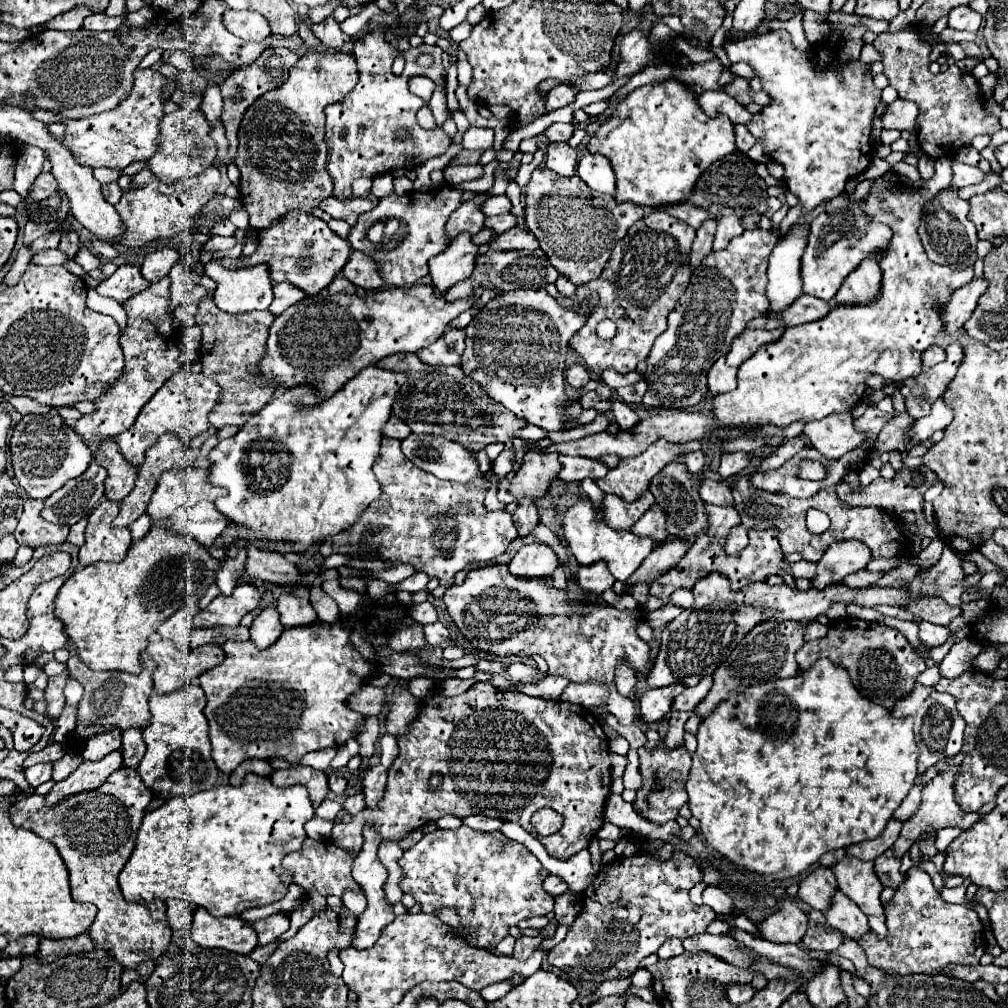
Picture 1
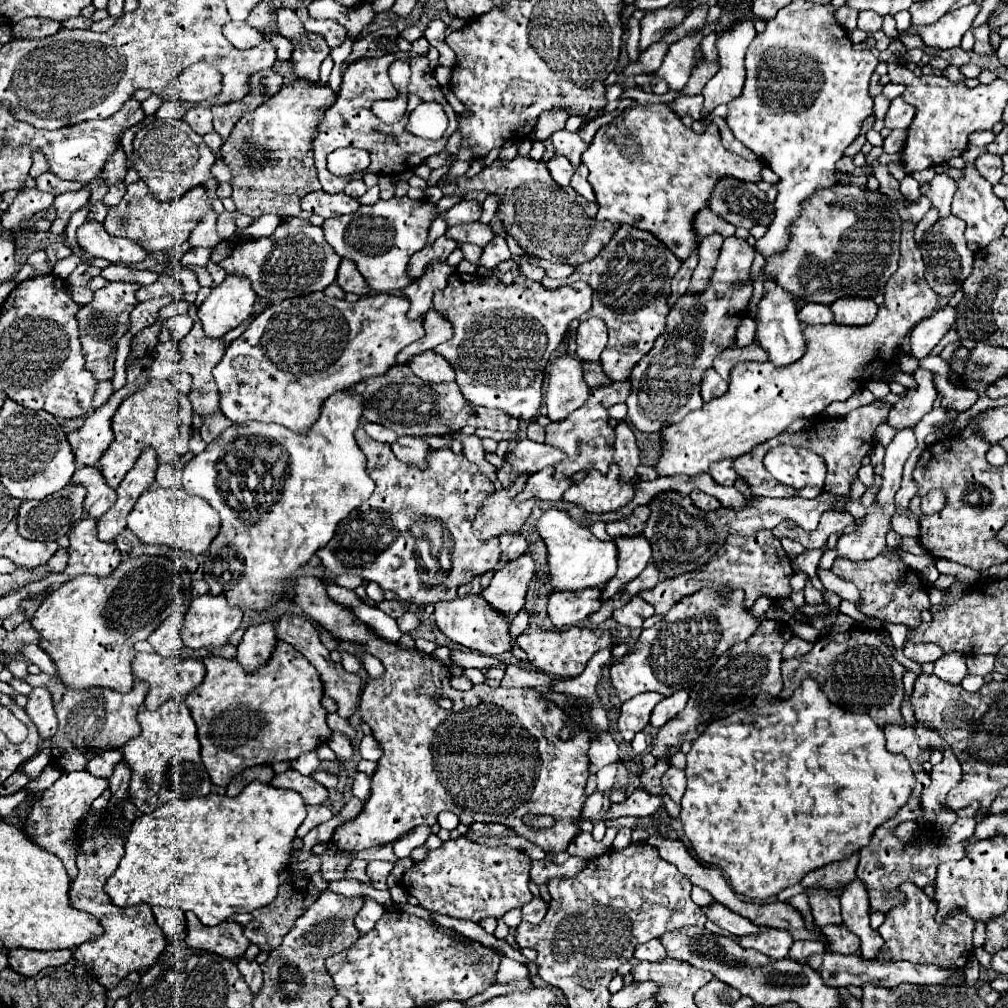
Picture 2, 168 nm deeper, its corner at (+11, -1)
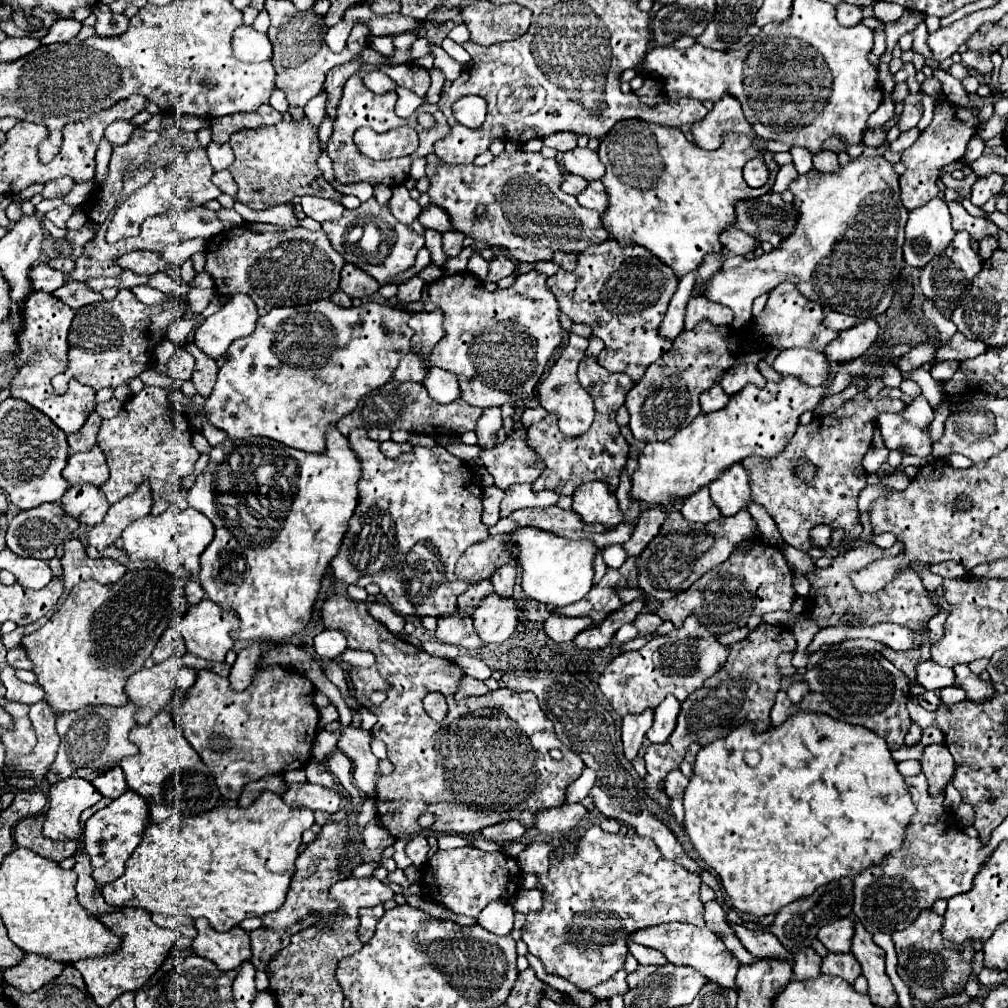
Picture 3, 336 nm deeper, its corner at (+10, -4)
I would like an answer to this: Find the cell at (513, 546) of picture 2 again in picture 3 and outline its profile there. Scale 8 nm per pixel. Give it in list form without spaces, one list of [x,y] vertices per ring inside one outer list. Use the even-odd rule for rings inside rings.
[[[510,560],[506,564],[502,564],[500,568],[496,568],[492,582],[494,582],[494,592],[508,598],[512,596],[512,588],[516,584],[516,576],[518,576],[518,562]]]

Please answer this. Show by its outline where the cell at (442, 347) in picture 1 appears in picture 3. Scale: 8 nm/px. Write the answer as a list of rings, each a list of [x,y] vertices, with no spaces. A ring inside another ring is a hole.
[[[430,368],[428,376],[424,380],[424,386],[432,400],[448,404],[460,396],[460,388],[456,382],[456,376],[442,370],[442,368]]]

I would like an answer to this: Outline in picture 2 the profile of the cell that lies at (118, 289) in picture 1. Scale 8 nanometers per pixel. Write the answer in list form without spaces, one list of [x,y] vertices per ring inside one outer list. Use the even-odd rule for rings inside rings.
[[[107,283],[107,287],[95,291],[93,301],[83,305],[75,315],[79,321],[79,337],[85,355],[85,369],[93,373],[95,381],[111,381],[115,375],[113,369],[115,347],[117,341],[129,331],[129,313],[139,303],[135,297],[139,287],[141,285],[137,283]]]

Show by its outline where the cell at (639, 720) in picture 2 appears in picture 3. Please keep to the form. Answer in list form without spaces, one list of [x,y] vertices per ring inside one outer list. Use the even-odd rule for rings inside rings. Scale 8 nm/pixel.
[[[648,708],[646,712],[622,718],[622,744],[624,744],[624,756],[628,760],[634,760],[638,756],[640,744],[652,726],[652,712],[654,710]]]

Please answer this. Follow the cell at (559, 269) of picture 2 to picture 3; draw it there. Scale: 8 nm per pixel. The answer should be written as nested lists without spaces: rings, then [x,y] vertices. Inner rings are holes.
[[[554,254],[552,262],[558,266],[558,268],[566,268],[566,270],[574,270],[576,266],[576,254]]]

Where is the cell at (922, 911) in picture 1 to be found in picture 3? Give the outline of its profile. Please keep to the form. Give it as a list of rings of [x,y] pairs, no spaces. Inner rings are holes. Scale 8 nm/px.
[[[926,908],[926,912],[918,914],[914,924],[892,934],[898,952],[898,974],[910,986],[912,996],[924,1002],[942,998],[950,990],[964,986],[970,976],[974,942],[966,940],[966,944],[954,944],[940,934],[940,926],[942,926],[942,916]]]

